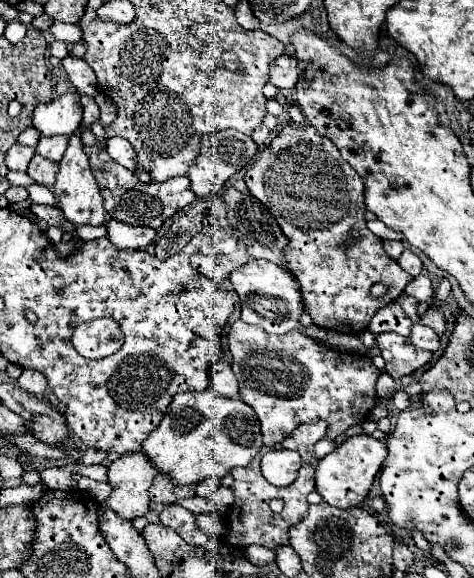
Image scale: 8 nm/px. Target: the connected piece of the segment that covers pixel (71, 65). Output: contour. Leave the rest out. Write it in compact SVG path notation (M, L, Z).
M67 55L61 63L63 63L63 67L69 75L69 81L73 83L73 87L79 93L85 93L85 95L91 95L91 97L95 97L99 93L95 73L93 73L93 69L89 67L89 63L85 59L77 59L73 55Z

